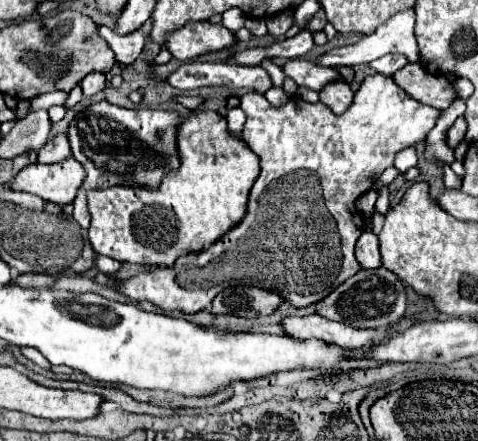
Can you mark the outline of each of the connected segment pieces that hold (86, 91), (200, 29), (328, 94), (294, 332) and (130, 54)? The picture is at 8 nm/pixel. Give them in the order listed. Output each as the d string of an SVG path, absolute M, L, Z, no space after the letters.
M88 73L82 79L80 87L82 87L82 95L84 97L92 97L92 95L96 95L96 93L100 93L100 91L104 91L108 87L106 75L104 73Z
M190 21L184 27L168 33L164 47L172 53L172 57L180 61L190 61L202 53L230 47L232 43L234 35L224 29L224 25L212 25L208 21Z
M338 81L336 85L328 85L328 89L320 91L320 101L336 115L342 115L352 105L352 99L354 99L354 91L344 81Z
M316 313L308 317L286 317L282 327L294 339L320 339L346 349L360 349L370 343L380 343L386 337L386 329L358 329Z
M146 21L140 29L136 29L134 33L128 33L128 35L118 35L114 33L112 29L108 27L98 27L98 33L106 39L106 43L114 49L114 55L116 55L116 63L122 63L122 65L130 65L136 61L136 57L140 55L142 51L142 45L144 45L144 39L146 39L146 33L150 33L150 21Z

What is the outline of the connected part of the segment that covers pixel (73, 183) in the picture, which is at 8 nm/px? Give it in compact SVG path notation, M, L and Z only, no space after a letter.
M76 159L52 165L28 165L12 183L12 189L42 197L44 201L66 205L72 203L84 183L84 169Z

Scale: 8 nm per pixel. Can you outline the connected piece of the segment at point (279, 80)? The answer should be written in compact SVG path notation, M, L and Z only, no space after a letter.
M264 61L264 65L262 65L266 71L268 71L268 75L272 77L272 81L274 81L274 85L276 87L280 87L280 85L283 85L284 82L284 71L278 67L278 65L274 65L272 61Z

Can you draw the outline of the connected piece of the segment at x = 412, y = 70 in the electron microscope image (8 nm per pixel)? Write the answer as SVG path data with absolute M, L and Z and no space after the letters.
M422 63L406 65L392 77L410 97L440 111L448 109L456 99L454 85L444 75L432 75Z

